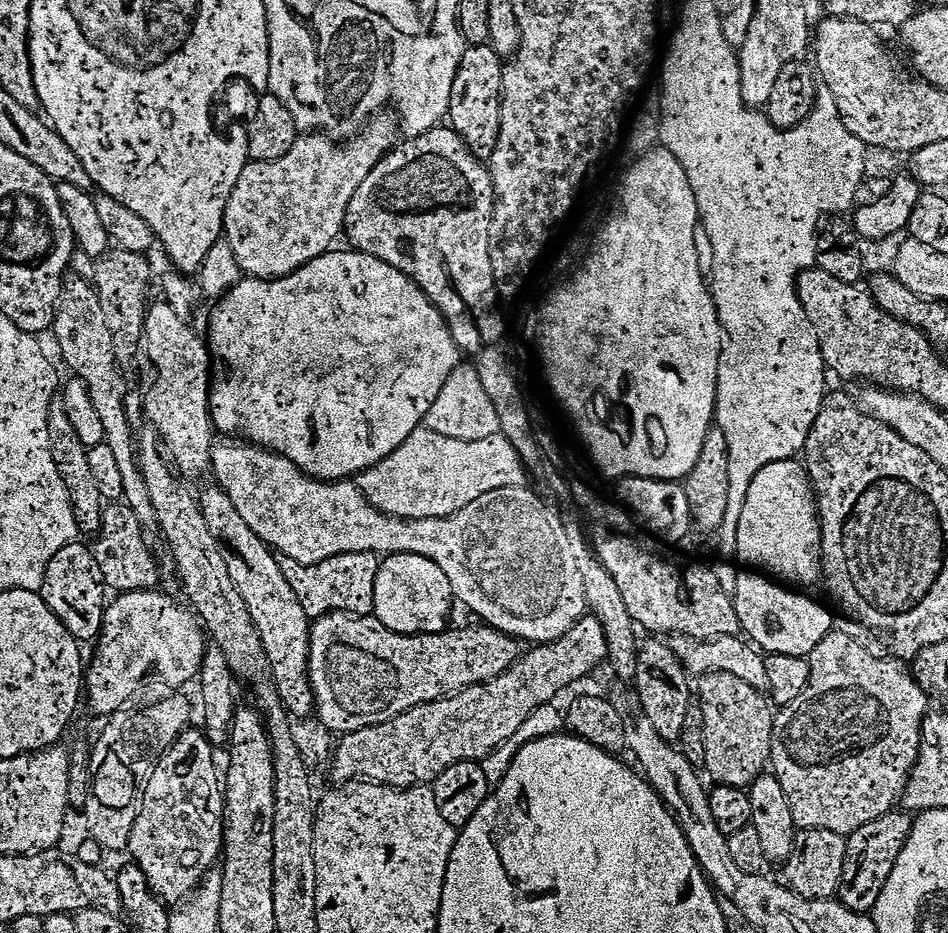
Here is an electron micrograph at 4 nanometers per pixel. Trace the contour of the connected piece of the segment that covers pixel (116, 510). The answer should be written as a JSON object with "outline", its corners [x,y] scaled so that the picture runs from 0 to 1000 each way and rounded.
{"outline":[[[118,538],[109,546],[109,557],[103,578],[99,583],[103,611],[108,611],[108,620],[119,636],[155,635],[165,632],[169,627],[169,605],[156,584],[154,567],[142,554],[141,547],[131,538]]]}

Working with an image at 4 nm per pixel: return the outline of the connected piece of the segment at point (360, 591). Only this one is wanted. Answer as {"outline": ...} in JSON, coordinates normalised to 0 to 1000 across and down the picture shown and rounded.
{"outline":[[[367,593],[348,598],[335,606],[316,606],[302,596],[294,597],[302,624],[314,637],[319,654],[327,662],[364,656],[370,660],[391,661],[395,657],[395,624],[399,620],[402,597],[395,593]]]}

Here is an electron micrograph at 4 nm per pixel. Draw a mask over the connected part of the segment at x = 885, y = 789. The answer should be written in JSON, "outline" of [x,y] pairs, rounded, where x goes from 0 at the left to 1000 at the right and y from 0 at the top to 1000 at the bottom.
{"outline":[[[889,675],[874,677],[872,684],[857,699],[854,708],[857,726],[853,729],[852,738],[840,757],[839,763],[841,763],[827,785],[827,793],[815,801],[812,819],[821,838],[825,838],[825,847],[829,847],[829,855],[833,855],[833,868],[838,868],[838,881],[841,889],[880,890],[880,894],[888,894],[893,898],[909,885],[942,869],[950,861],[958,842],[958,835],[961,834],[966,815],[970,811],[970,786],[975,782],[975,772],[981,762],[981,747],[975,743],[957,711],[932,703],[923,703],[921,699],[914,697],[914,692],[897,684]]]}

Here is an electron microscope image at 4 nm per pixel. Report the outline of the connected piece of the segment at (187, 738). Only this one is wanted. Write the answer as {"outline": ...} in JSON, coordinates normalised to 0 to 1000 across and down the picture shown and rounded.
{"outline":[[[214,783],[193,785],[161,822],[143,870],[134,912],[139,913],[143,929],[154,937],[158,954],[178,971],[203,959],[215,938],[229,929],[236,911],[234,832],[228,829],[224,806],[226,800]]]}

